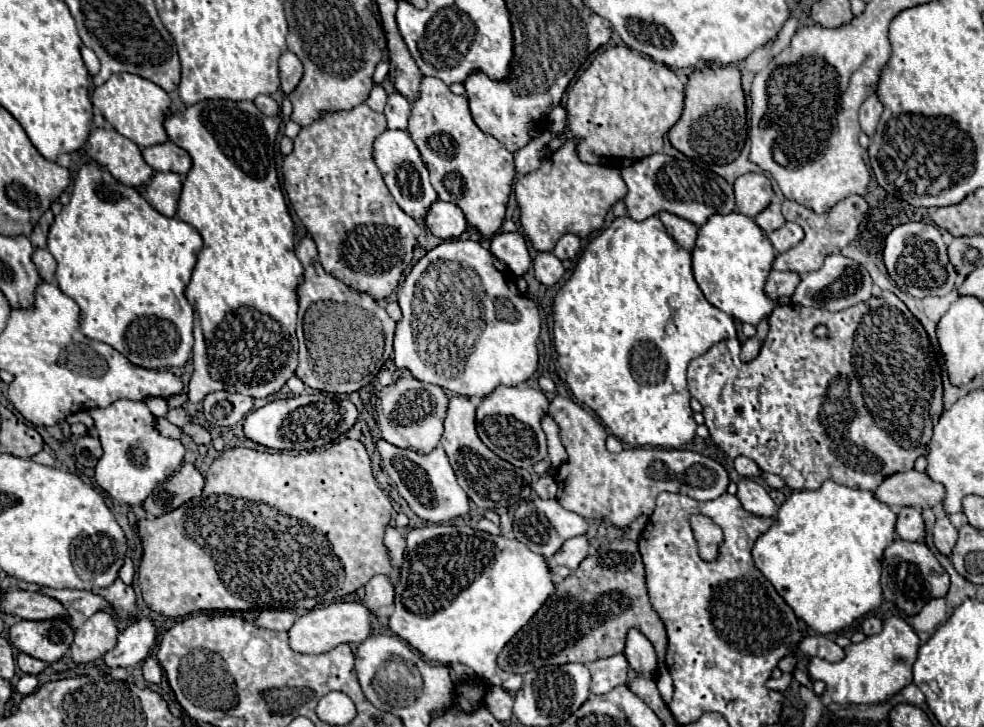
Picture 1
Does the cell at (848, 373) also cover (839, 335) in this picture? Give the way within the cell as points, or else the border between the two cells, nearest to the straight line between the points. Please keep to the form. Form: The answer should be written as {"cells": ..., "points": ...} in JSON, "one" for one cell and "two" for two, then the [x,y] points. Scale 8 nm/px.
{"cells":"one","points":[[839,365]]}

